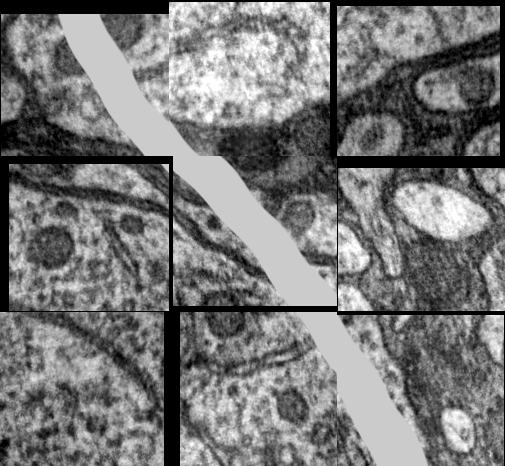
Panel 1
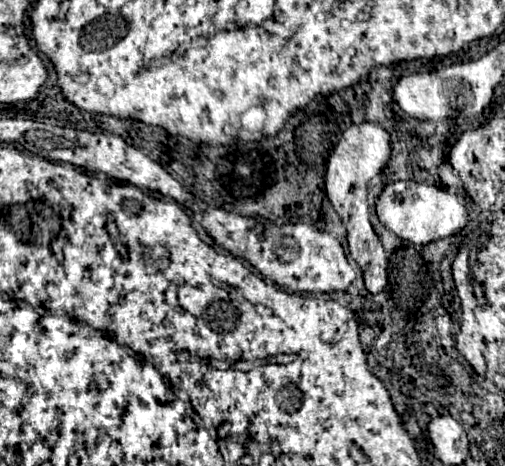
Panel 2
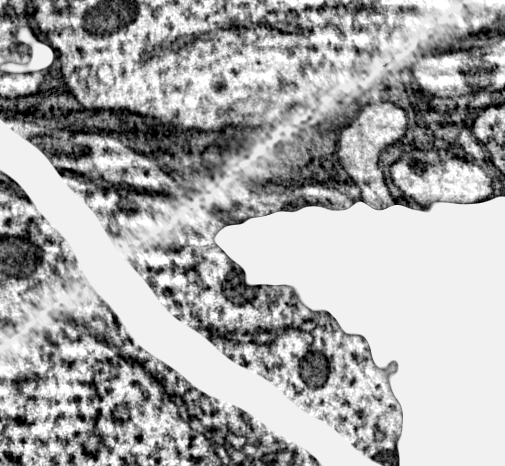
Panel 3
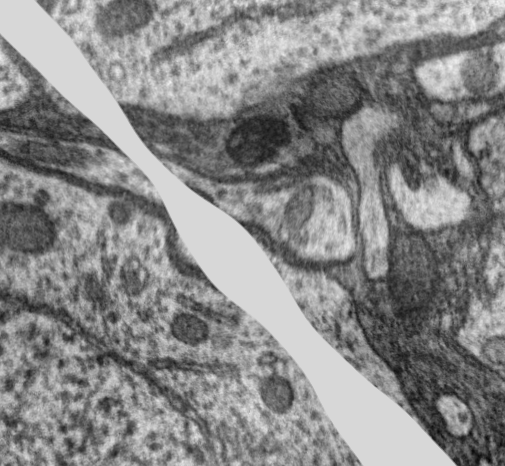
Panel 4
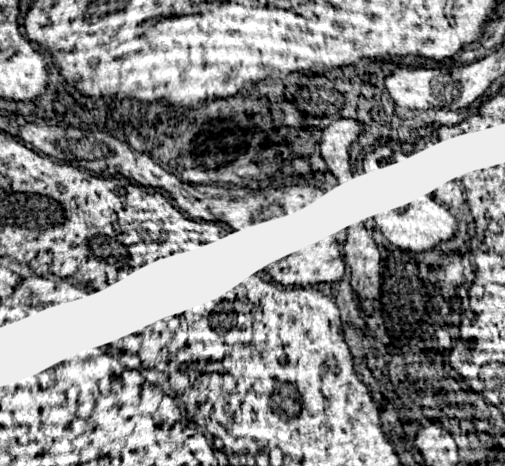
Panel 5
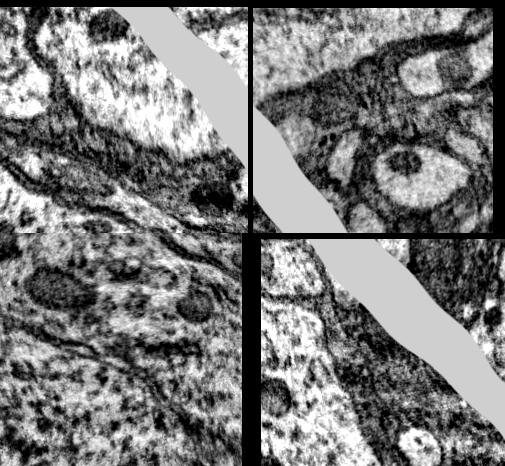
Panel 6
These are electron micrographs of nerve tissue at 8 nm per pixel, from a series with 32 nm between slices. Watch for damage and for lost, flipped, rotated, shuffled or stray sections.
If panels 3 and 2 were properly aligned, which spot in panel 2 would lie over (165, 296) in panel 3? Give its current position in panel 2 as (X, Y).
(139, 318)

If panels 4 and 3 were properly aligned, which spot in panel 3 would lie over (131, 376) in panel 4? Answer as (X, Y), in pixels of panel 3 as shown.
(141, 379)

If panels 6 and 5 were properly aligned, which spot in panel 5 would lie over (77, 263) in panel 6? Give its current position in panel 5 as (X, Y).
(117, 226)

